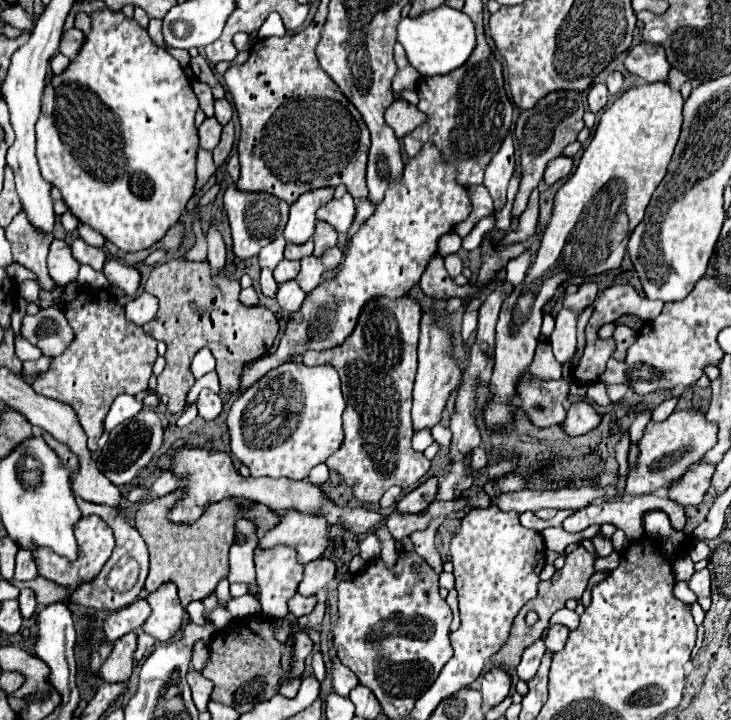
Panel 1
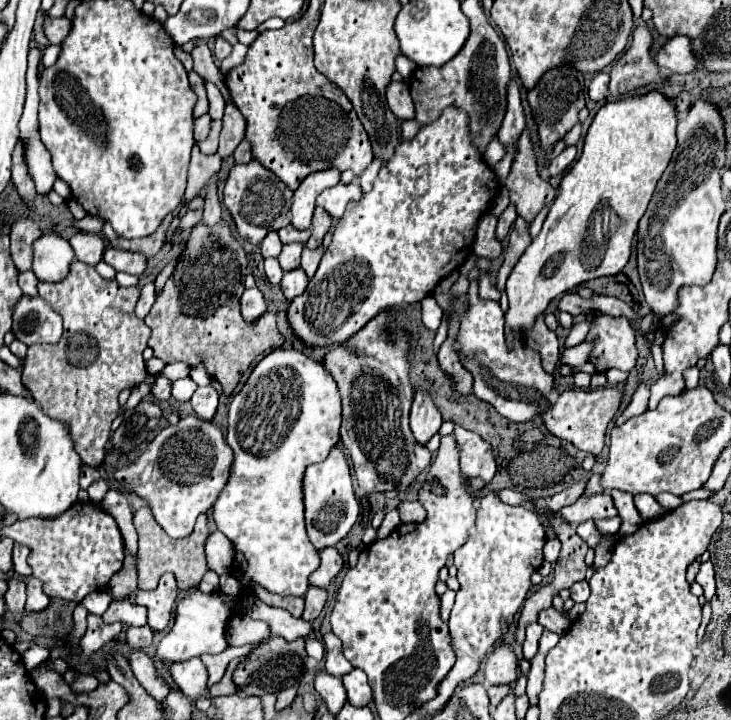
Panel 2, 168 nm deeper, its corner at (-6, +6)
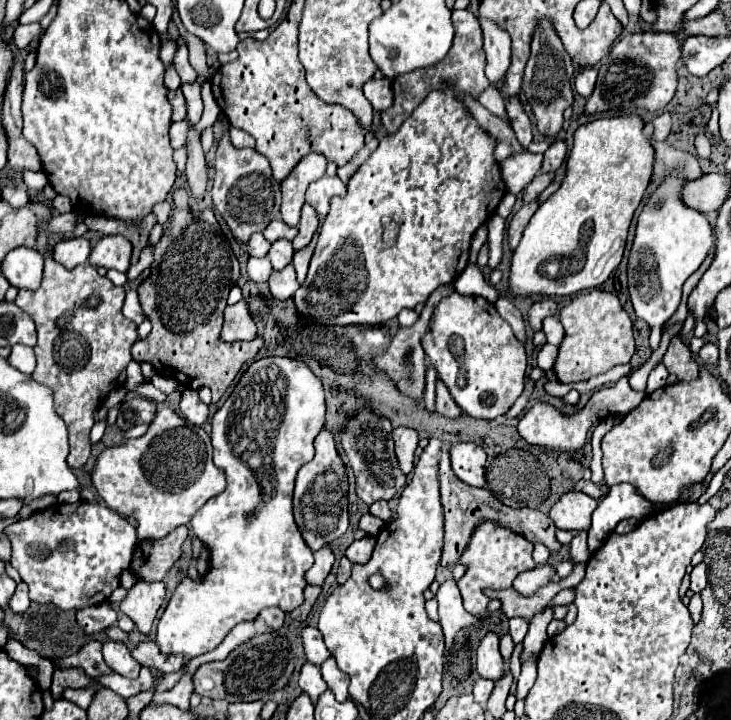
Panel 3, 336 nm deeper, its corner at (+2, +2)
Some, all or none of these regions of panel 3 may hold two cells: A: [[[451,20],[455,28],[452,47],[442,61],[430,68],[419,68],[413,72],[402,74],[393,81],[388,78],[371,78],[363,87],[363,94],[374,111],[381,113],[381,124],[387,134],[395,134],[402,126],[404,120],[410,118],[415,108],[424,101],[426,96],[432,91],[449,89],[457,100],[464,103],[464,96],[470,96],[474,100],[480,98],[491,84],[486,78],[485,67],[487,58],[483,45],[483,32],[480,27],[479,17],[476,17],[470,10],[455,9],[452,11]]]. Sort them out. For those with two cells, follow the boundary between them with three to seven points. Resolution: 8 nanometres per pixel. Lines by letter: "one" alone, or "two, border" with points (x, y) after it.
A: two, border (392, 81), (390, 89), (393, 92), (393, 102), (389, 108), (381, 113)

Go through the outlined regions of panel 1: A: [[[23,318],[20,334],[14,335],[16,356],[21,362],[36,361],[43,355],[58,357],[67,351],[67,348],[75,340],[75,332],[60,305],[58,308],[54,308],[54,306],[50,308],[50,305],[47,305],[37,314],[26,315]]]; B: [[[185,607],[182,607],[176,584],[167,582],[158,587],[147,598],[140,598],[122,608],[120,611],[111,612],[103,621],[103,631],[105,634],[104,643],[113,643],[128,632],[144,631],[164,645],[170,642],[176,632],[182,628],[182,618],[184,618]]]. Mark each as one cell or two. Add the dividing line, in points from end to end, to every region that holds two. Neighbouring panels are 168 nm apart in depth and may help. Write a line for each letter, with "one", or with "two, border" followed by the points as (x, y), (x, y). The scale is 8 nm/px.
A: two, border (19, 334), (33, 343), (43, 354)
B: two, border (147, 598), (150, 613), (141, 624), (140, 629)

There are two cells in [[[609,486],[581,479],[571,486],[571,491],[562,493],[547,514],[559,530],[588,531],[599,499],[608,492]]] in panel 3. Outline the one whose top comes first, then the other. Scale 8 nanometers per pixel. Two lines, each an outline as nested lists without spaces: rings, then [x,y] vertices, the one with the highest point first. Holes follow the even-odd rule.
[[[581,479],[578,482],[575,482],[571,486],[571,491],[580,491],[588,494],[591,498],[594,498],[596,500],[599,500],[600,498],[603,498],[603,495],[608,492],[609,486],[607,485],[596,485],[595,482],[586,481]]]
[[[567,491],[560,495],[560,499],[552,505],[547,515],[559,530],[588,531],[598,504],[599,500],[591,498],[584,492]]]

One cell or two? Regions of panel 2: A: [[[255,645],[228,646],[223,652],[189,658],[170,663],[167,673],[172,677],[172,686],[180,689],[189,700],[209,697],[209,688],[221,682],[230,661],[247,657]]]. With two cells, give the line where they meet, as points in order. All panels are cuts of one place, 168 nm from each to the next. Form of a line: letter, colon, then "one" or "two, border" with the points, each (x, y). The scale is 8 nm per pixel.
A: two, border (199, 656), (206, 668), (206, 686), (208, 689)

